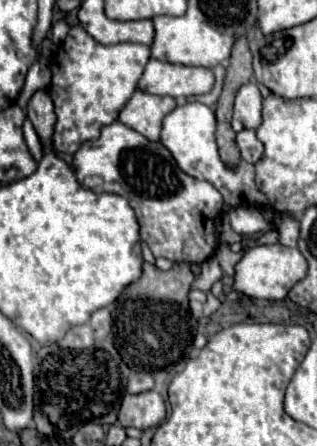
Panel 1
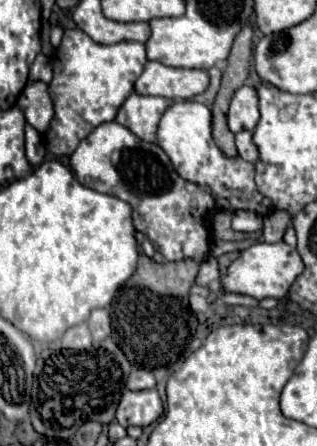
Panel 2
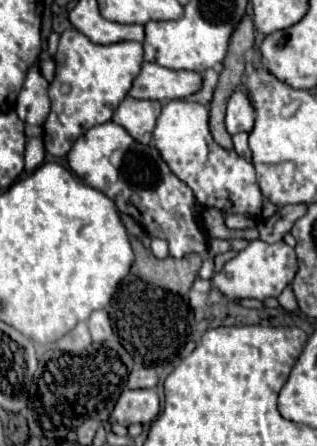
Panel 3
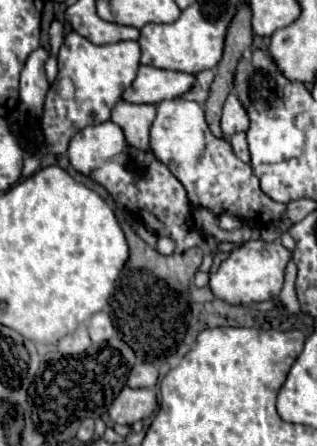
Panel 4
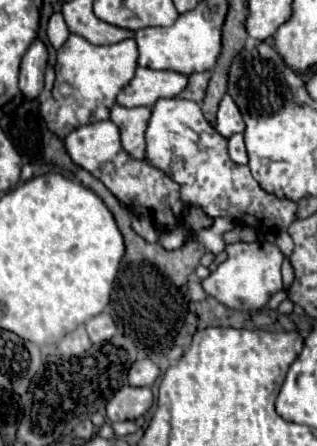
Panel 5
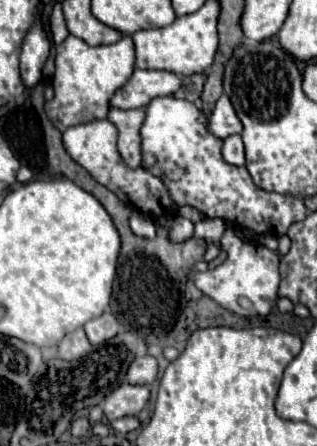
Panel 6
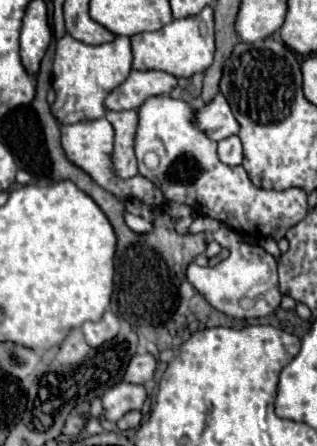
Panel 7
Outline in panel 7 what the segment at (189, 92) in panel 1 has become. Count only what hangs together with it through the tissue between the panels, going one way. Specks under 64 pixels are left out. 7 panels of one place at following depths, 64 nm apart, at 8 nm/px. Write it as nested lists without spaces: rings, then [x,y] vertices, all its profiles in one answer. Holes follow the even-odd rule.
[[[132,70],[132,74],[126,78],[124,84],[120,84],[118,88],[114,88],[104,104],[108,110],[138,110],[140,104],[144,104],[144,100],[152,98],[152,96],[160,96],[160,94],[170,94],[172,88],[176,86],[176,76],[168,74],[168,72],[156,72],[156,70],[148,70],[148,72],[140,72],[140,70]]]

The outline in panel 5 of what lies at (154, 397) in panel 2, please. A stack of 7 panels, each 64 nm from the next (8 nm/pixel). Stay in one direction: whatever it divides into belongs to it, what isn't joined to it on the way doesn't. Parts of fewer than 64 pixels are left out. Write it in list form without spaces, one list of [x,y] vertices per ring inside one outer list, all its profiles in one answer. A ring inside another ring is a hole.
[[[124,386],[120,388],[112,400],[106,406],[106,416],[110,422],[124,422],[124,420],[136,420],[142,414],[150,410],[154,402],[150,388],[132,388]]]

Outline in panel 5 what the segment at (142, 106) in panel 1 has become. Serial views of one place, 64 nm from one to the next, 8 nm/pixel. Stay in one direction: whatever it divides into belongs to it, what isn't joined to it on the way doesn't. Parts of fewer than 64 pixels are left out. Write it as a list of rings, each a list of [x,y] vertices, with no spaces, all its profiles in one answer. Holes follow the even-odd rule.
[[[116,104],[110,110],[110,120],[120,128],[120,134],[122,134],[122,146],[134,158],[144,158],[146,156],[144,132],[146,132],[150,114],[152,112],[146,106],[124,108],[124,106]]]

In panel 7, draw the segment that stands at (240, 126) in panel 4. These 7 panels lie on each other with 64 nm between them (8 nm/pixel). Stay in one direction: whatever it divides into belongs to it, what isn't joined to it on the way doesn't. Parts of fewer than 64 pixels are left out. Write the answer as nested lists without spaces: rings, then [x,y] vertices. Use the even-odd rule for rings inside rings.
[[[218,94],[210,104],[204,104],[200,110],[196,110],[196,124],[202,132],[206,132],[216,142],[232,134],[238,134],[240,130],[240,124],[236,122],[222,94]]]

